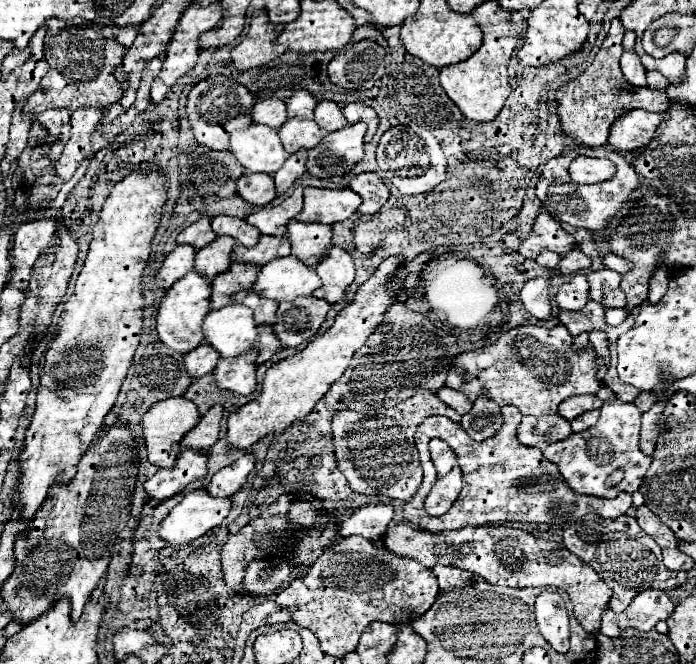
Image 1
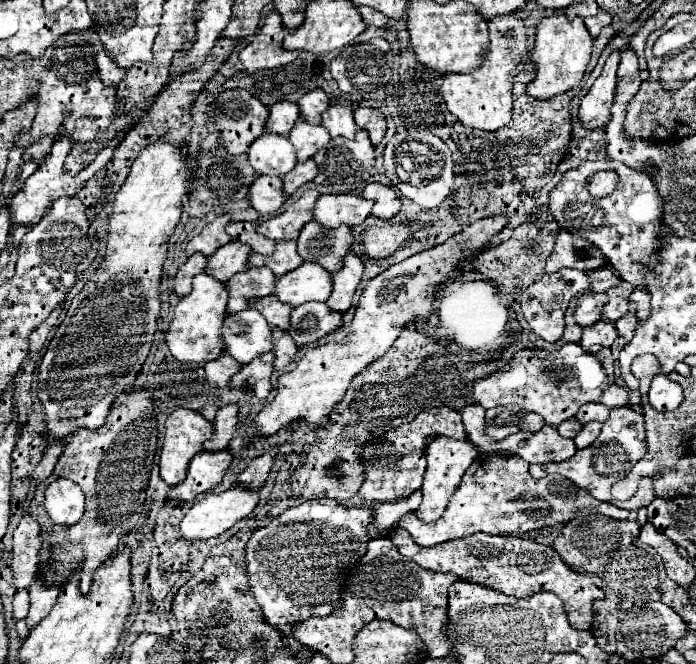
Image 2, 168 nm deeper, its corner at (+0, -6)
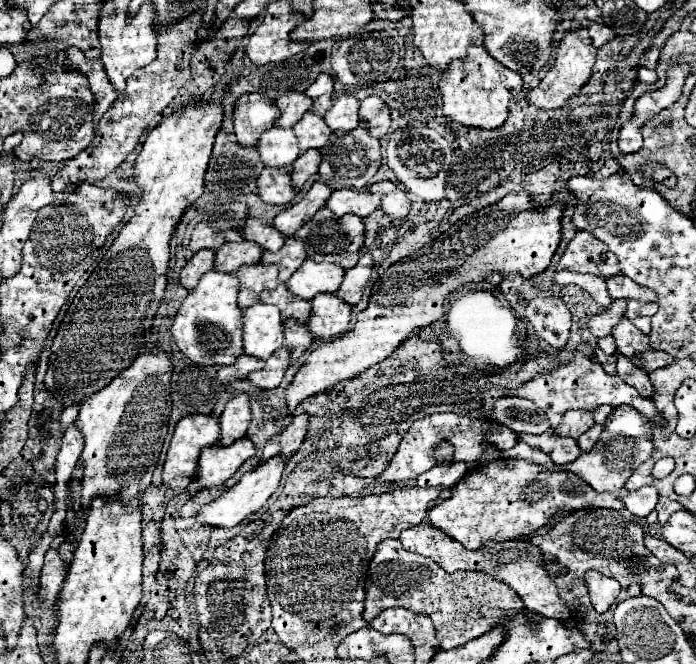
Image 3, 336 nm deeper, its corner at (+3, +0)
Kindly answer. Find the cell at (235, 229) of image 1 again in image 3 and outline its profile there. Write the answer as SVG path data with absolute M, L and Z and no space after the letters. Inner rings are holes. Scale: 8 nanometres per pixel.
M248 218L244 228L240 230L242 236L246 240L252 240L256 244L260 244L264 250L270 250L270 252L278 252L278 248L284 244L284 236L272 226L272 224L266 224L258 218Z

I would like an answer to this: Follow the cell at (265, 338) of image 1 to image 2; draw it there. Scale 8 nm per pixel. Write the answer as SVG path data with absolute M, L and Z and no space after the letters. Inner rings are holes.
M275 330L273 332L273 342L275 342L273 352L277 356L275 358L275 370L283 370L295 358L299 346L295 346L295 340L283 330Z

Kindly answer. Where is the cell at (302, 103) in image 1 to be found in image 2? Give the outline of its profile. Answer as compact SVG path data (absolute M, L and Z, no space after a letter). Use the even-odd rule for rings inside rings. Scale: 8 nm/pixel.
M315 88L311 92L307 92L301 100L299 100L299 108L301 108L301 118L309 124L321 124L321 114L323 110L329 106L329 98L321 88Z

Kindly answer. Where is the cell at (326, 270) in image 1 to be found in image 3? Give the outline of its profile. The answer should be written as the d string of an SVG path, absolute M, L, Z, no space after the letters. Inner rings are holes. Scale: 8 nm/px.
M360 252L360 260L354 268L348 268L344 274L344 282L340 284L336 296L340 296L340 300L344 300L346 304L354 306L358 304L358 300L362 298L362 290L366 286L366 282L370 280L372 274L372 266L374 260L368 252Z

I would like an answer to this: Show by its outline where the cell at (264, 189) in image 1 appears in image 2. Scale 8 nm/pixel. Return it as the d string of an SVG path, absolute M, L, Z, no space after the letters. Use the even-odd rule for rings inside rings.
M259 176L251 184L251 204L261 214L271 214L283 206L287 200L283 194L283 178L267 178Z

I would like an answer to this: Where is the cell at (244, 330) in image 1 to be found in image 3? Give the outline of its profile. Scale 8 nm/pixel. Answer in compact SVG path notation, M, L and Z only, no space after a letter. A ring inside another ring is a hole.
M254 304L242 314L242 344L244 354L266 360L284 344L282 316L276 306Z

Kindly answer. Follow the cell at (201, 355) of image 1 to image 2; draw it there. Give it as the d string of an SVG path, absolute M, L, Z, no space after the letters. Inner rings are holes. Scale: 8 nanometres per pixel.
M221 354L217 360L205 364L205 372L207 372L207 382L211 386L219 386L225 388L229 386L231 378L241 370L243 366L239 362L235 362L235 358L231 358L229 354Z

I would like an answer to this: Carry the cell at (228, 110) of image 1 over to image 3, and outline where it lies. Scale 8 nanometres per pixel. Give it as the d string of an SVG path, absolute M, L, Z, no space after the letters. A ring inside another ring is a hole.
M242 94L234 104L234 134L238 144L256 146L260 134L278 120L278 106L262 94Z

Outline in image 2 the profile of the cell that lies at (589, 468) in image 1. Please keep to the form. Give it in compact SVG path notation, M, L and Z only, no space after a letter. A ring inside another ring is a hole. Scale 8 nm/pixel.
M625 406L625 408L615 408L611 410L611 416L607 418L607 422L603 424L603 430L599 434L599 438L595 440L593 446L589 446L587 450L577 450L577 454L573 458L569 458L567 462L559 462L559 464L529 464L529 472L533 478L543 478L545 474L561 474L565 478L569 478L571 482L575 482L577 486L589 490L589 494L597 500L603 502L611 502L619 508L625 510L639 510L641 506L649 506L649 502L653 500L653 488L649 480L643 480L639 484L639 492L627 500L627 502L617 502L611 496L611 486L619 480L625 478L625 474L631 472L631 468L647 454L647 442L645 442L645 422L643 422L643 414Z

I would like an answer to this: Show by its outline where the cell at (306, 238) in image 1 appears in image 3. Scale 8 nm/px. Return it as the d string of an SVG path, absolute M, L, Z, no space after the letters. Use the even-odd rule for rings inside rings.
M320 208L312 220L308 220L296 234L296 238L304 240L306 252L316 262L334 262L342 268L352 268L358 262L358 248L364 242L364 224L358 216L346 214L342 218L334 216L328 208Z

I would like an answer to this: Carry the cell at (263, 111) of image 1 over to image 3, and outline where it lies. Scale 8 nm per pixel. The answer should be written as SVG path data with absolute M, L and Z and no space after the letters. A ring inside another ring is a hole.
M288 92L288 94L280 96L276 100L276 106L280 108L280 118L278 118L276 126L292 128L304 116L304 112L308 112L310 104L312 104L312 100L308 96L304 96L302 92Z

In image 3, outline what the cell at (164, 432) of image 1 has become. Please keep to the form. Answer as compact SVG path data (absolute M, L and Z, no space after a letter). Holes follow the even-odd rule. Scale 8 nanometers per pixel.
M206 414L182 416L174 428L174 436L172 436L170 448L166 452L166 462L164 462L164 470L162 470L164 486L168 486L176 492L184 490L196 472L196 460L200 456L200 450L204 446L216 444L218 438L220 438L220 426L218 426L218 420L214 420L212 416L206 416Z

